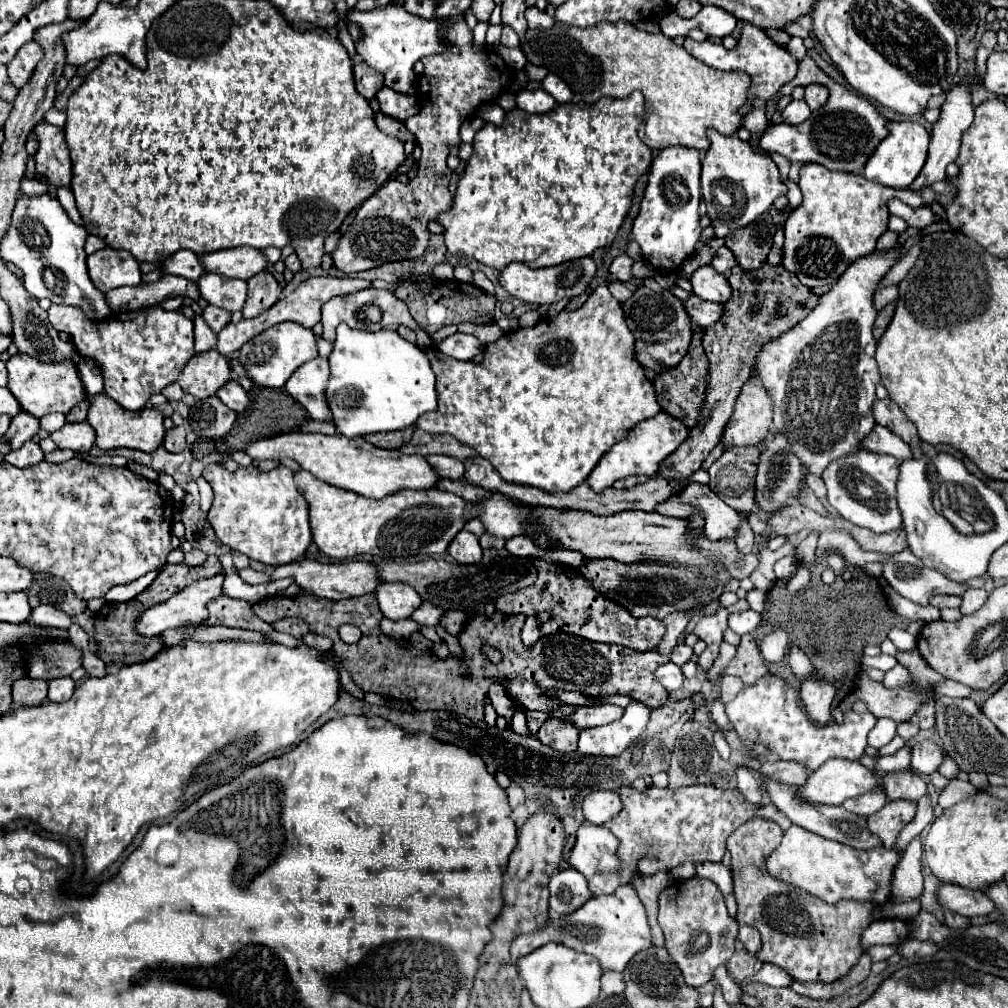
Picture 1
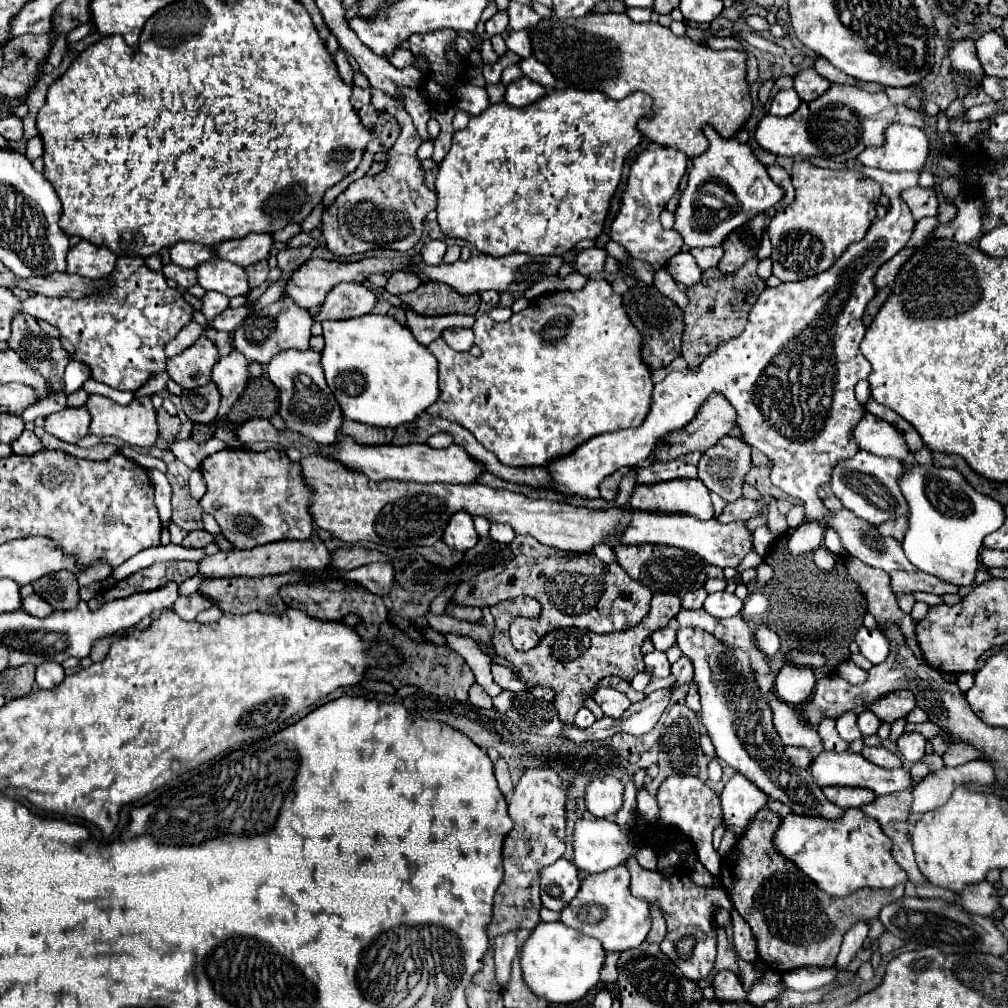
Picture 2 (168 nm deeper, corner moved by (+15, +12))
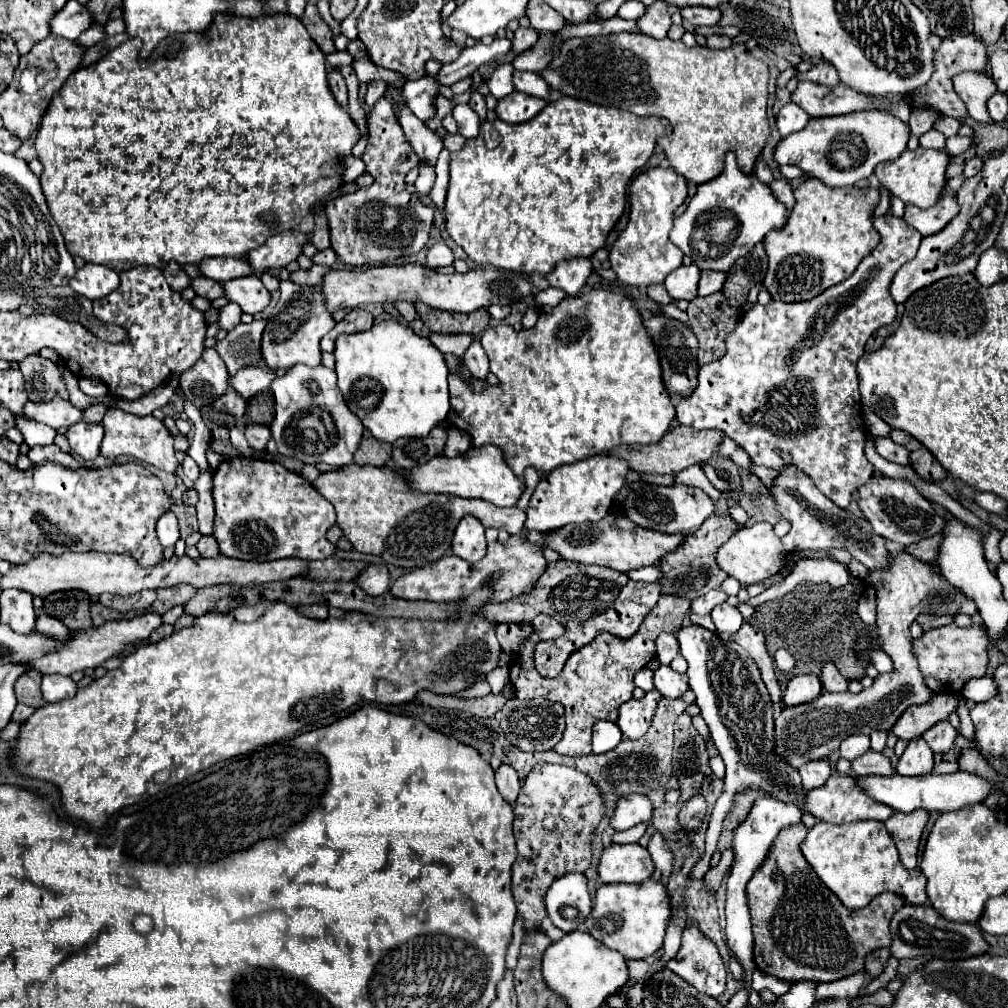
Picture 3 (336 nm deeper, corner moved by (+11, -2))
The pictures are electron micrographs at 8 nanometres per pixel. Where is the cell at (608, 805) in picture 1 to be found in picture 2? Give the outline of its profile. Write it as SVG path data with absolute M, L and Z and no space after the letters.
M615 777L595 779L585 787L585 807L595 817L609 817L621 807L623 783Z

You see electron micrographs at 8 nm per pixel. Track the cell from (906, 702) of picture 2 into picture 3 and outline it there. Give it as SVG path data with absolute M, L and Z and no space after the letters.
M937 693L937 695L933 695L927 703L917 705L917 707L909 707L909 709L899 717L899 721L895 723L893 733L895 733L899 739L905 739L905 741L917 739L917 737L921 737L929 727L933 727L935 723L949 719L949 715L957 711L959 701L961 701L961 699L957 699L957 695Z

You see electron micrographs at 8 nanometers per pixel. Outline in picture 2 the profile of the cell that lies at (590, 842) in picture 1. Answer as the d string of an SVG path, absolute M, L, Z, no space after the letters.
M577 819L573 829L573 851L575 851L575 865L579 869L585 869L589 873L601 873L611 867L617 867L625 863L631 855L637 857L639 865L643 869L657 869L657 855L649 847L637 847L633 845L633 833L629 829L621 829L613 819Z

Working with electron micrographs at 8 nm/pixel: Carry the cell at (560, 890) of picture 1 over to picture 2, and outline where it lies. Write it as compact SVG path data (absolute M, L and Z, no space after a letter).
M559 859L541 871L541 903L547 909L561 911L579 891L577 867L567 859Z

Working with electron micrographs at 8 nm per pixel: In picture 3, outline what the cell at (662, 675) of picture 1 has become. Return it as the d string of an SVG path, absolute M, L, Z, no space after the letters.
M659 667L655 671L655 689L667 699L679 699L689 689L685 675L673 671L671 667Z

